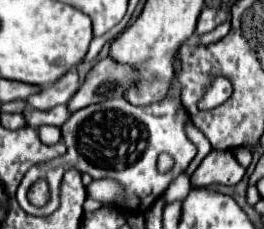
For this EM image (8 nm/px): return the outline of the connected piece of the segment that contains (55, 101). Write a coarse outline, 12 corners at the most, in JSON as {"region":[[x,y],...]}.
{"region":[[70,73],[54,85],[26,99],[28,105],[48,111],[66,105],[78,89],[78,77]]}

